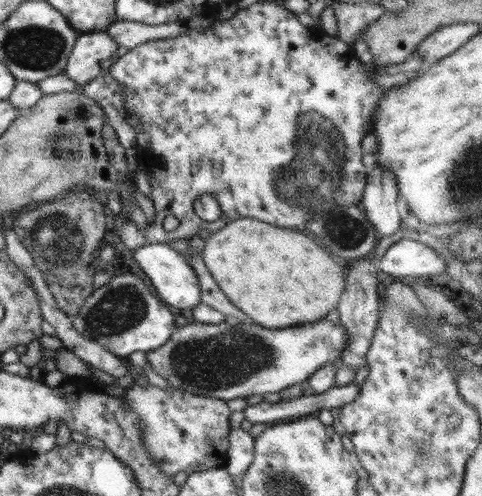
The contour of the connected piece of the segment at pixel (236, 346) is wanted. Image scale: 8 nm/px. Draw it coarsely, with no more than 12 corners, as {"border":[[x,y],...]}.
{"border":[[194,321],[146,360],[228,401],[339,362],[344,327]]}

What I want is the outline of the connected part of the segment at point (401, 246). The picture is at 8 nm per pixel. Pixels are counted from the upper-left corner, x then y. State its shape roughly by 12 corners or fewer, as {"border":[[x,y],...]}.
{"border":[[411,239],[376,265],[393,282],[445,274],[445,260]]}

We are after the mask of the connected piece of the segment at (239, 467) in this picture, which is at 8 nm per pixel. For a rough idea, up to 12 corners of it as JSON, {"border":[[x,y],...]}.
{"border":[[231,429],[224,467],[242,478],[254,458],[255,438]]}

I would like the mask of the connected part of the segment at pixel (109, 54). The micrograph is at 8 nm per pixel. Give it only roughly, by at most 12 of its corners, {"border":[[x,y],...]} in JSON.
{"border":[[104,30],[81,32],[63,73],[86,84],[120,45]]}

